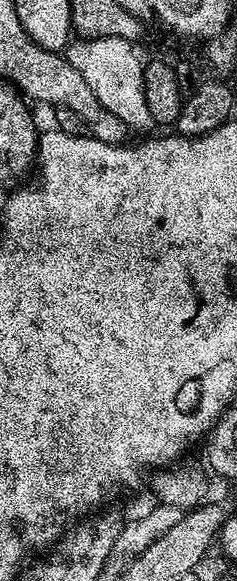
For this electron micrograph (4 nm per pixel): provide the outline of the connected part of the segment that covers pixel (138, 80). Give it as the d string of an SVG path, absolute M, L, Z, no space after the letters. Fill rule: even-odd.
M101 38L92 40L83 47L87 48L68 47L65 55L73 70L77 70L77 74L89 82L89 90L97 94L97 100L111 114L117 114L117 118L121 118L128 129L152 127L149 102L145 102L144 61L135 57L135 52L131 49L134 48L132 41L125 38Z

